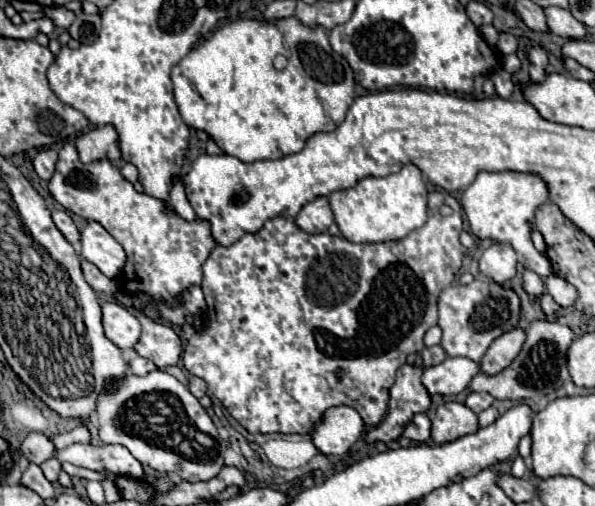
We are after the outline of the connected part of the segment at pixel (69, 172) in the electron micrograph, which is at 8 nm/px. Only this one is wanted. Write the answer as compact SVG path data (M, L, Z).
M65 144L59 150L59 162L49 180L49 192L65 210L85 220L99 222L123 246L127 260L135 264L135 280L139 282L137 292L151 296L151 300L159 304L155 310L163 322L171 326L181 326L185 322L185 308L173 306L181 304L181 294L189 286L201 284L201 266L217 246L205 220L195 218L187 222L179 214L169 212L163 200L137 192L109 160L83 164L73 144Z

